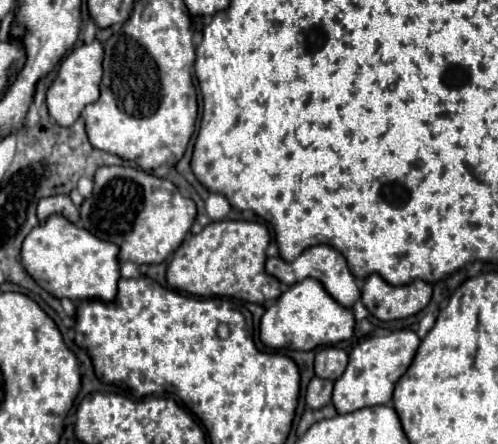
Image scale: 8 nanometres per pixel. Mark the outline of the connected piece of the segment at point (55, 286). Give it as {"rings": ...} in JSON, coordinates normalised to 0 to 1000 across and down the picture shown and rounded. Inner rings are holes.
{"rings":[[[108,482],[92,505],[72,509],[44,550],[44,595],[52,613],[108,671],[205,676],[225,680],[241,631],[241,559],[225,545],[185,532],[177,518],[149,509],[129,486]]]}

